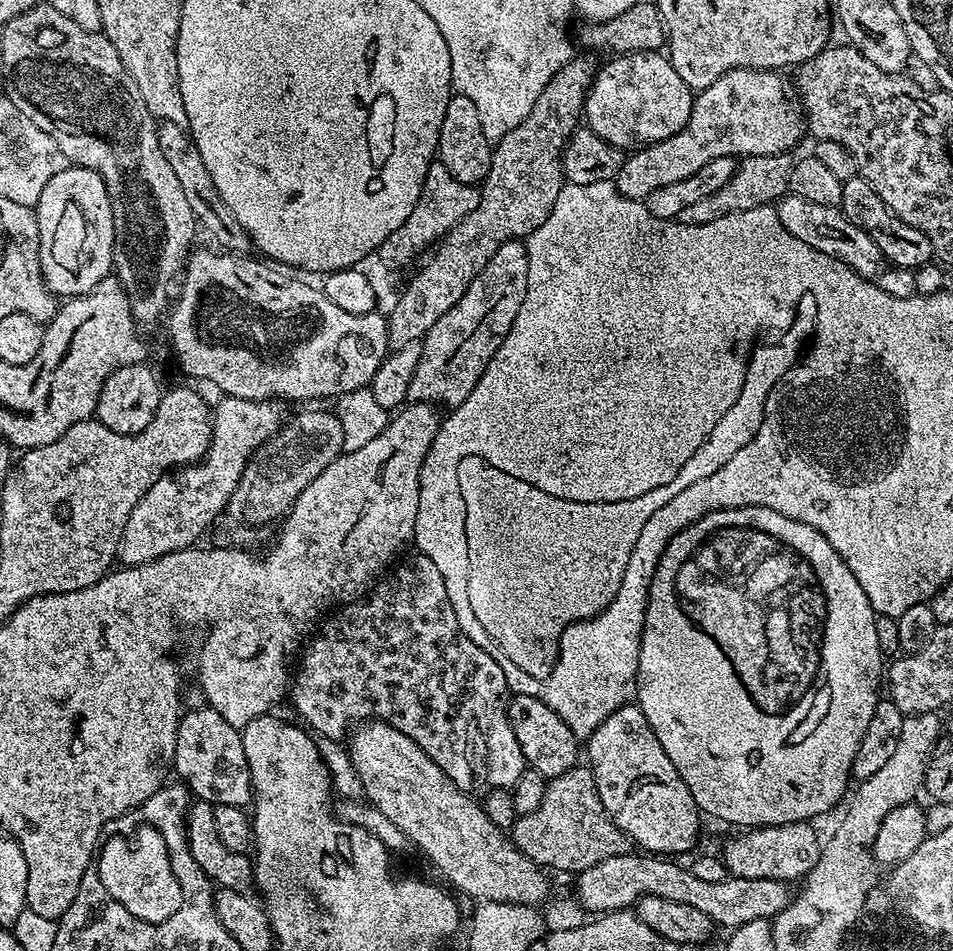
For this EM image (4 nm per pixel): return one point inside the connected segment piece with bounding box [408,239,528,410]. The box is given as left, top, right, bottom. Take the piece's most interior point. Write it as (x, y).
(455, 351)

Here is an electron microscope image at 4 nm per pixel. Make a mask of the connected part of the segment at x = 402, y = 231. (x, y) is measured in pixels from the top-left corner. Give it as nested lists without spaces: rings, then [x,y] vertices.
[[[433,162],[426,170],[426,178],[422,182],[422,194],[418,194],[418,202],[414,202],[414,210],[410,210],[410,218],[398,226],[389,236],[380,243],[376,249],[375,259],[380,259],[380,264],[384,268],[404,268],[407,264],[412,264],[424,251],[427,253],[437,242],[443,240],[466,214],[478,210],[480,201],[480,188],[474,184],[458,182],[446,166],[439,162]]]

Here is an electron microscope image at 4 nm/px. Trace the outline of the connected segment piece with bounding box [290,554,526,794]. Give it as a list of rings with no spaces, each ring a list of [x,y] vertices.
[[[412,554],[409,560],[402,560],[387,574],[381,575],[367,595],[355,602],[345,603],[343,607],[333,611],[327,617],[328,621],[325,619],[315,629],[316,637],[309,642],[308,653],[304,656],[304,672],[298,673],[297,676],[295,673],[294,683],[290,688],[290,700],[292,696],[292,704],[296,707],[297,714],[305,720],[303,723],[309,729],[316,728],[317,737],[344,735],[347,737],[350,729],[357,722],[383,720],[385,724],[394,726],[402,730],[402,734],[409,736],[448,775],[450,782],[454,782],[454,786],[458,786],[462,791],[469,794],[476,792],[480,792],[476,794],[487,794],[493,790],[510,790],[514,782],[518,782],[518,778],[524,773],[526,765],[522,746],[518,746],[518,738],[514,738],[514,730],[510,726],[508,717],[510,689],[506,682],[506,674],[502,674],[502,663],[493,653],[482,650],[482,646],[474,646],[474,642],[470,642],[470,638],[462,634],[458,626],[458,618],[454,614],[454,606],[450,606],[450,598],[446,598],[446,586],[442,582],[442,574],[438,574],[438,566],[434,566],[430,558],[419,554]]]

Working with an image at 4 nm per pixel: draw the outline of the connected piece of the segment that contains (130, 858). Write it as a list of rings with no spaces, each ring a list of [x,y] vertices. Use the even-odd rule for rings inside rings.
[[[156,830],[140,832],[140,836],[136,836],[136,845],[112,840],[112,844],[108,844],[108,852],[104,852],[100,872],[104,872],[104,884],[112,888],[112,900],[126,906],[126,910],[142,922],[166,922],[166,918],[175,914],[185,901],[174,872],[168,872],[168,856],[164,856],[164,844],[160,836],[156,836]]]

